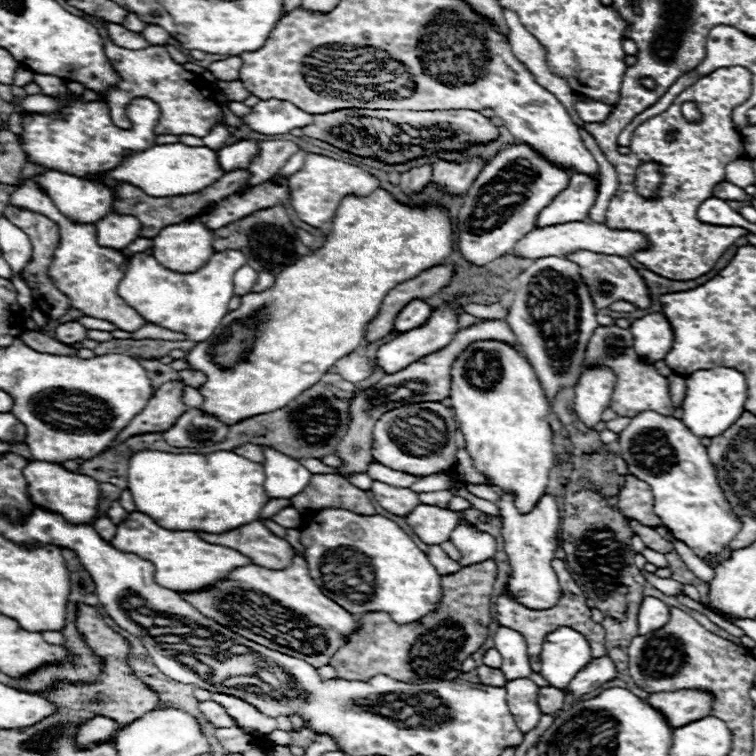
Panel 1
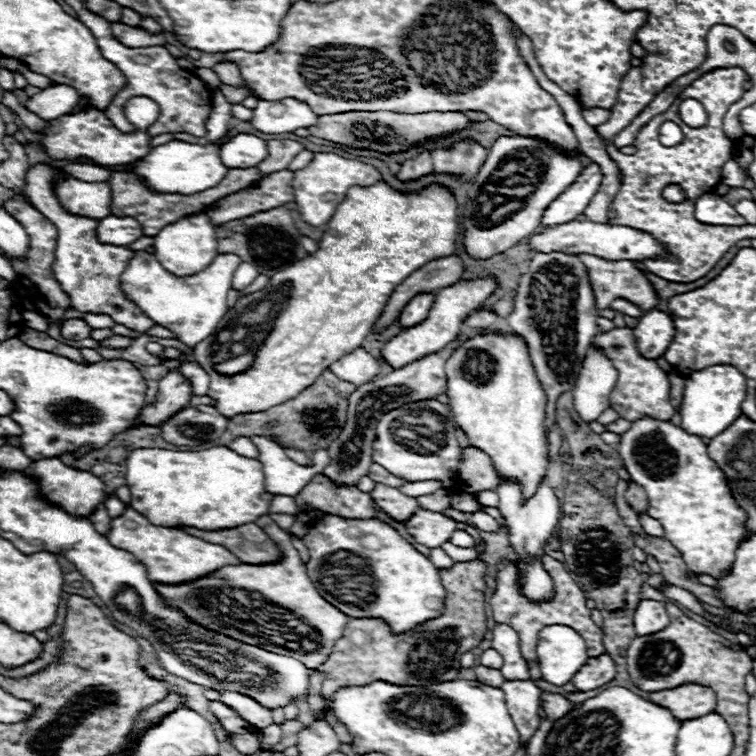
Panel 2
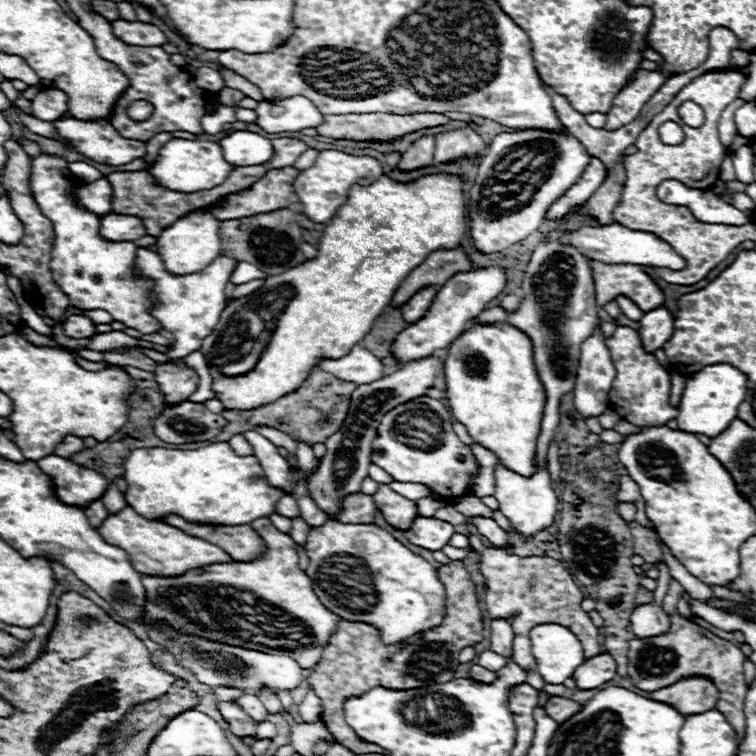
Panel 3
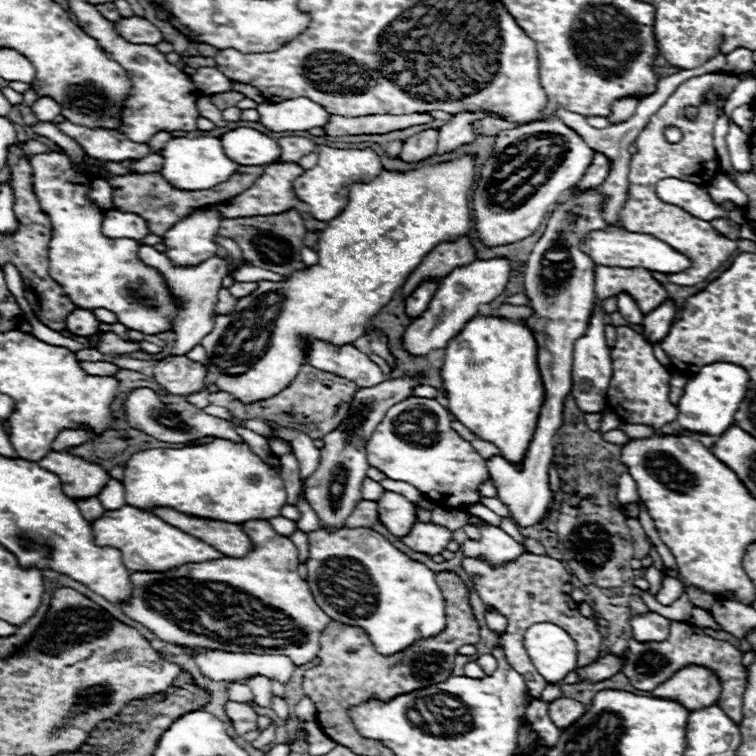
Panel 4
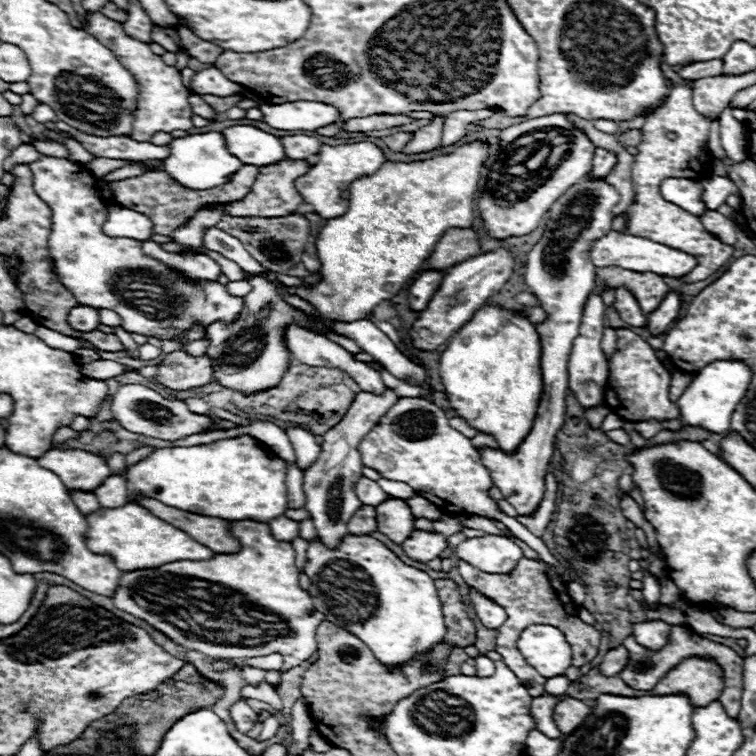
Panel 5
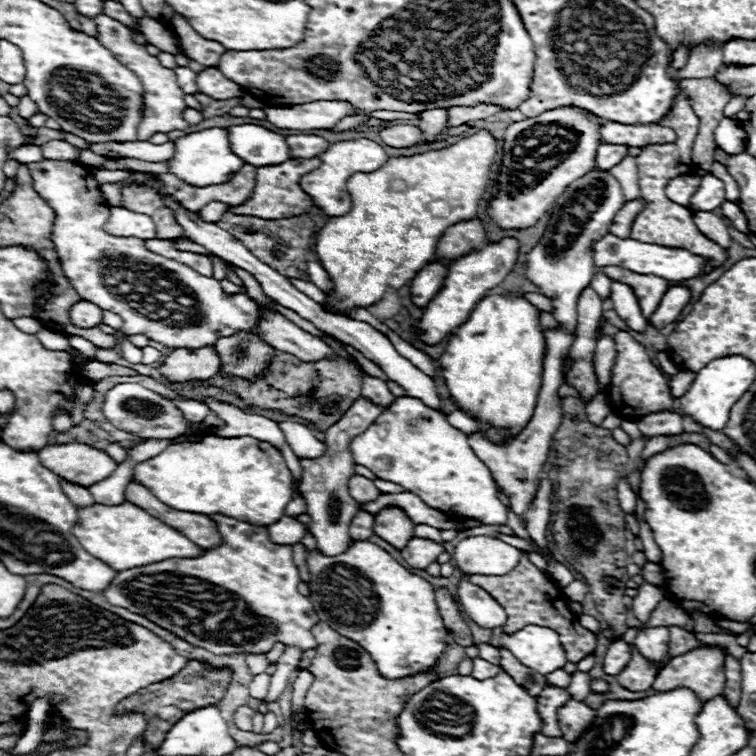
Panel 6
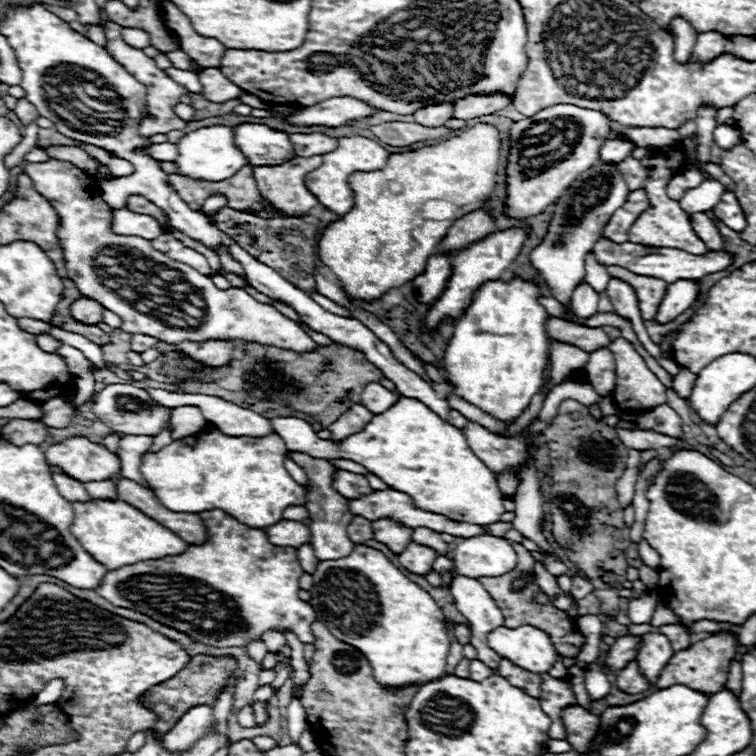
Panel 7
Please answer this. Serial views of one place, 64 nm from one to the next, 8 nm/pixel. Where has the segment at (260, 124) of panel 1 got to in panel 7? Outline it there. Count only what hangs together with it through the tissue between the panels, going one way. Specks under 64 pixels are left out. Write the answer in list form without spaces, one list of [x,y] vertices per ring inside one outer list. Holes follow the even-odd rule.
[[[342,96],[342,98],[330,98],[320,104],[308,106],[294,114],[292,118],[286,118],[290,124],[300,124],[300,126],[344,126],[350,120],[360,120],[376,114],[380,110],[372,108],[370,104],[364,104],[362,100]]]

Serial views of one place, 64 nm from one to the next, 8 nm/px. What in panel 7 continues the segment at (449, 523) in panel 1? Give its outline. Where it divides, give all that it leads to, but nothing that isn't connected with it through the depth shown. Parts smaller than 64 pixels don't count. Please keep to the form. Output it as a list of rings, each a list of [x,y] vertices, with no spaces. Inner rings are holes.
[[[410,542],[408,548],[398,556],[400,564],[412,572],[412,574],[418,574],[418,576],[426,576],[430,570],[432,570],[432,562],[436,558],[436,552],[426,548],[426,546],[420,546],[420,544],[414,544]]]

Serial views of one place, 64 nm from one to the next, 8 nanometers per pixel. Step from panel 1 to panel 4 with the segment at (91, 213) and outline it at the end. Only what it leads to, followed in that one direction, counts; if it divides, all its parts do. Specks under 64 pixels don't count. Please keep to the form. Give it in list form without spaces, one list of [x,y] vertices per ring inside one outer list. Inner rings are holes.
[[[94,178],[92,180],[92,190],[90,190],[90,200],[94,200],[102,210],[112,208],[112,188],[106,180]]]

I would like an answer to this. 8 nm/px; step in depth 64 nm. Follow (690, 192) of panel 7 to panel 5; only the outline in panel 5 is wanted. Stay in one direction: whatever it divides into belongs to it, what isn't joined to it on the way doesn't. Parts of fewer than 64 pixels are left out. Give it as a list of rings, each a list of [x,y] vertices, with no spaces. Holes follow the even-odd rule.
[[[708,174],[702,178],[702,202],[708,210],[716,210],[718,206],[722,206],[726,202],[726,196],[730,192],[738,192],[738,188],[728,180],[728,178],[722,178],[722,176],[714,176],[714,174]]]

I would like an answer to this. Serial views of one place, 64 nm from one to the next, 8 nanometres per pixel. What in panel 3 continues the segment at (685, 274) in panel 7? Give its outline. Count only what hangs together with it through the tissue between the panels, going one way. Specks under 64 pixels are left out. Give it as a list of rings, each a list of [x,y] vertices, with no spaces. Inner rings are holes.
[[[608,224],[608,226],[586,226],[578,232],[572,232],[566,238],[578,252],[588,256],[590,260],[598,260],[604,264],[636,264],[636,266],[652,266],[652,268],[672,268],[680,270],[686,266],[684,258],[678,256],[664,240],[658,236],[652,236],[650,232],[638,232],[630,230],[620,224]]]

